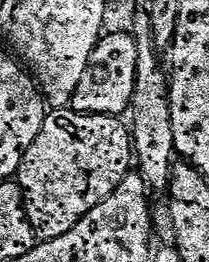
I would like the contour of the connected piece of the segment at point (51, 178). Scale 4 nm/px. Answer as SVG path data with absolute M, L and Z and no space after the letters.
M72 108L46 113L45 127L25 154L19 174L29 218L46 239L62 238L122 189L121 181L135 166L135 147L130 127L121 121L111 114L78 114Z

